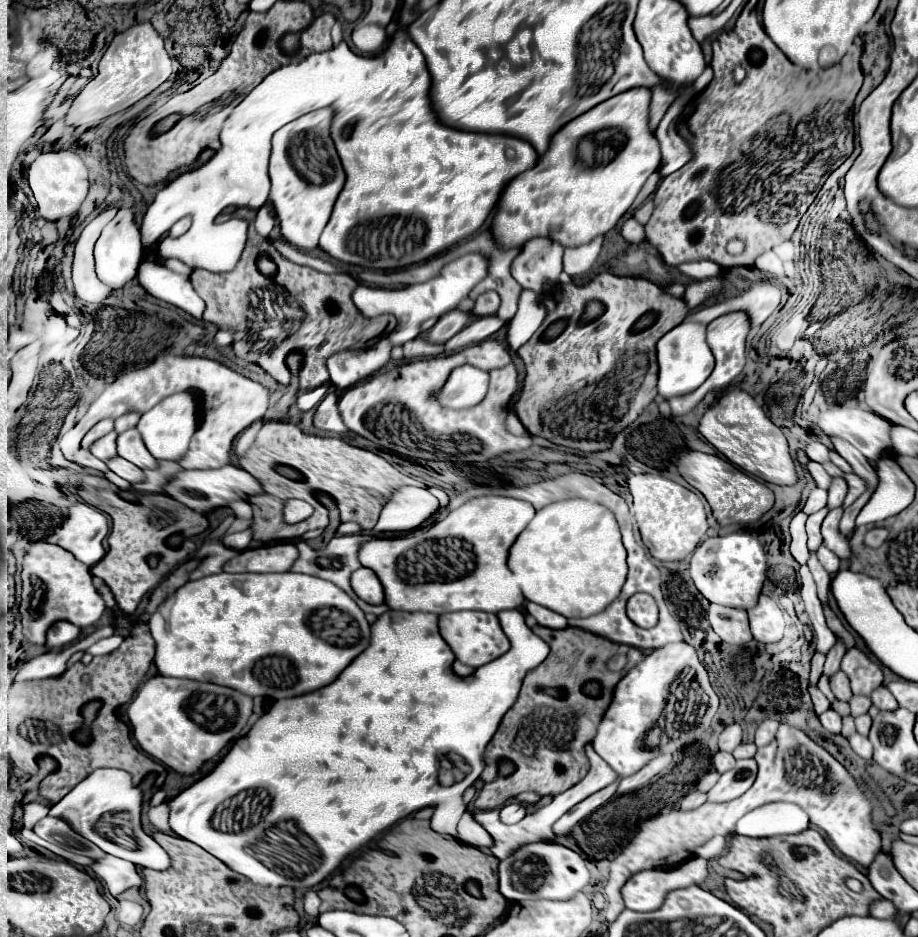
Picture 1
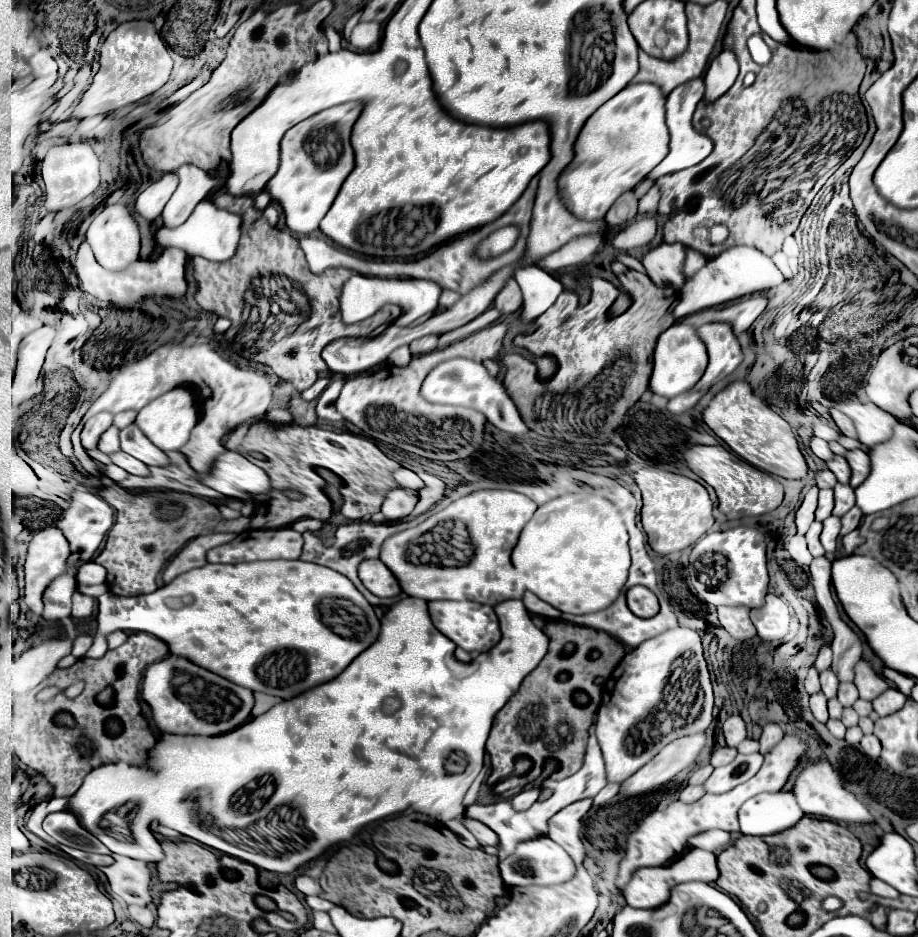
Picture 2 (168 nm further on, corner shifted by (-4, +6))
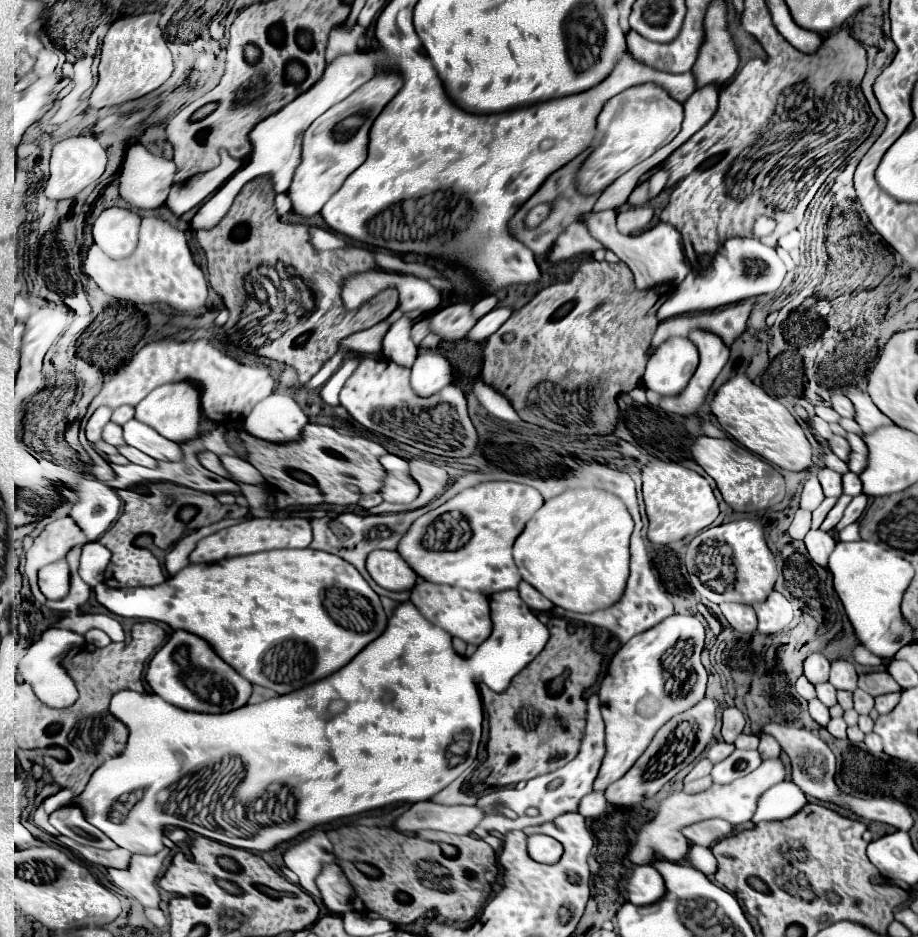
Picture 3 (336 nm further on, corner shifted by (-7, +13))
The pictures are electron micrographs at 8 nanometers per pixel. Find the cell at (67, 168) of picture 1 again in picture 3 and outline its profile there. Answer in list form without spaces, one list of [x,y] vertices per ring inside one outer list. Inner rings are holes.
[[[78,135],[56,143],[50,157],[50,177],[46,183],[46,197],[54,201],[76,197],[82,189],[86,189],[88,185],[92,185],[102,177],[104,167],[106,167],[106,151],[96,141],[96,137]]]

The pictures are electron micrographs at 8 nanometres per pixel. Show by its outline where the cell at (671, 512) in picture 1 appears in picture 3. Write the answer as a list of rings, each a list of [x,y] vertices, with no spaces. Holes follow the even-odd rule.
[[[654,459],[642,469],[644,481],[644,503],[648,515],[648,539],[658,545],[668,545],[672,541],[680,541],[684,537],[694,537],[702,529],[710,527],[718,517],[718,501],[712,493],[708,481],[674,461]]]

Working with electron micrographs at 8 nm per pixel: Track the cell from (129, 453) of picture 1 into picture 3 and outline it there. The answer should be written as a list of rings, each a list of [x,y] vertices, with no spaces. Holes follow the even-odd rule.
[[[130,419],[124,425],[124,441],[158,461],[182,461],[182,451],[178,443],[158,435],[152,427],[136,419]]]

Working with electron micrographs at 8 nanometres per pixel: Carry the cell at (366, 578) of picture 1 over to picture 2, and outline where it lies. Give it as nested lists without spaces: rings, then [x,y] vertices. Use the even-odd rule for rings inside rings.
[[[365,560],[359,566],[359,578],[363,586],[379,598],[393,598],[401,594],[399,582],[381,560]]]

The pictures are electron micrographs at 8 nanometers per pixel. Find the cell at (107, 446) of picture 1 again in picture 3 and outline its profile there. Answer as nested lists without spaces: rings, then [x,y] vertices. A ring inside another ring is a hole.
[[[110,421],[110,423],[108,423],[106,427],[104,427],[102,439],[104,439],[106,443],[110,443],[110,445],[116,445],[116,447],[124,445],[124,437],[122,437],[122,427]]]

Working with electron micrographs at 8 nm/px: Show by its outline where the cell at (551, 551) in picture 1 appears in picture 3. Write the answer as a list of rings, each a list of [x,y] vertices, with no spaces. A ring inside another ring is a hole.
[[[570,489],[558,497],[548,499],[526,523],[524,531],[514,543],[514,565],[506,571],[520,571],[524,581],[534,585],[546,599],[562,609],[576,613],[594,613],[598,609],[614,605],[624,593],[628,579],[628,545],[632,529],[634,521],[620,497],[602,489]]]

